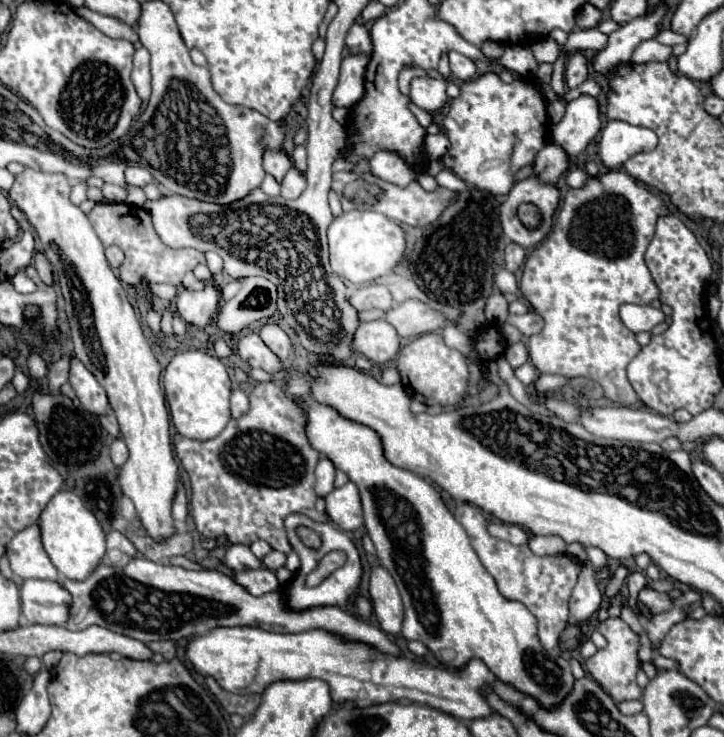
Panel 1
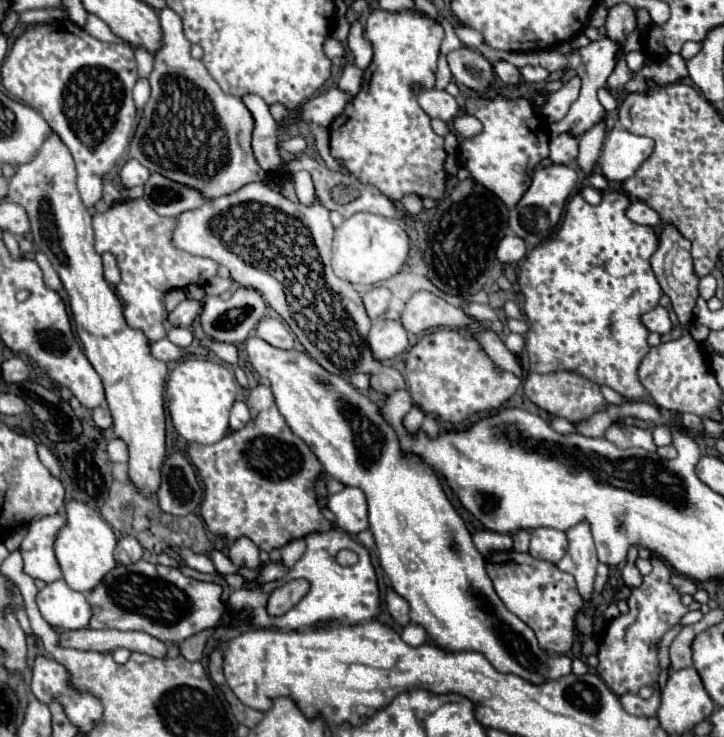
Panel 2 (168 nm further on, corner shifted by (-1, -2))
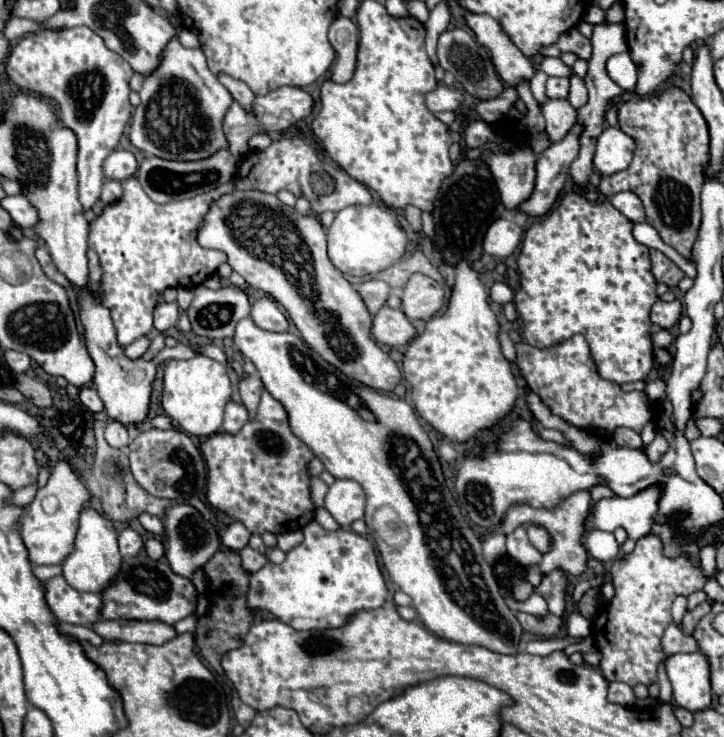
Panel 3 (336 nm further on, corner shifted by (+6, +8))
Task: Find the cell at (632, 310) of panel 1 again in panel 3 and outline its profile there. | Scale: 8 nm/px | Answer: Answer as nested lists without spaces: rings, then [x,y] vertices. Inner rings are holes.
[[[658,300],[652,306],[652,322],[658,324],[660,328],[672,328],[678,324],[682,314],[682,304],[680,300],[672,300],[672,302],[662,302]]]

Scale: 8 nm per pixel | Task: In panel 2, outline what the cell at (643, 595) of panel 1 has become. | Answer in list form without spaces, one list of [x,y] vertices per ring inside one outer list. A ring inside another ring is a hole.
[[[651,558],[651,564],[653,564],[653,572],[643,578],[643,584],[639,588],[631,590],[629,614],[619,616],[609,624],[607,634],[603,638],[603,646],[599,648],[597,654],[599,656],[597,674],[617,696],[637,694],[641,686],[651,686],[657,680],[659,676],[657,642],[687,612],[695,610],[693,606],[683,606],[681,596],[669,584],[669,576],[671,576],[669,566],[659,558]]]

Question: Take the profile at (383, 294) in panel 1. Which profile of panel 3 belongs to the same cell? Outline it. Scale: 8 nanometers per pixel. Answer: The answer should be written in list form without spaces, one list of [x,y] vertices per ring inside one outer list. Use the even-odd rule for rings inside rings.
[[[366,280],[358,286],[358,294],[362,296],[368,312],[374,316],[386,304],[390,286],[384,280]]]

